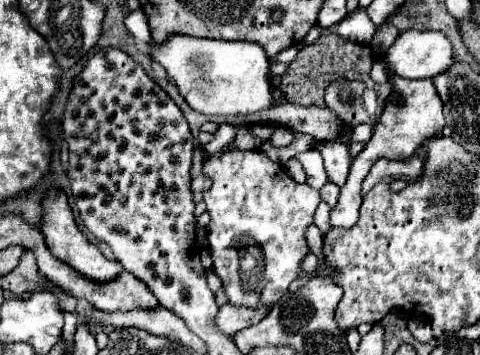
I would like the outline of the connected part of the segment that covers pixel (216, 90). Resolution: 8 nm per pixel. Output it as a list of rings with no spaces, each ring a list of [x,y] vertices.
[[[170,34],[160,44],[150,40],[150,46],[152,46],[150,58],[164,66],[168,78],[178,86],[188,106],[190,106],[190,92],[200,92],[198,102],[204,106],[198,108],[210,114],[248,116],[268,110],[278,102],[270,78],[270,58],[266,56],[264,48],[258,42],[224,42],[212,38]]]

